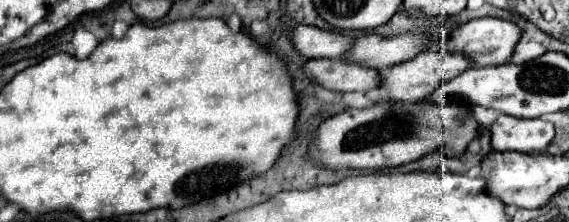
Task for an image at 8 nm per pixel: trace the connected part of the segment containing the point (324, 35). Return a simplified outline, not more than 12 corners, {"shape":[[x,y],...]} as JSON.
{"shape":[[316,26],[290,28],[304,58],[340,58],[352,38]]}

